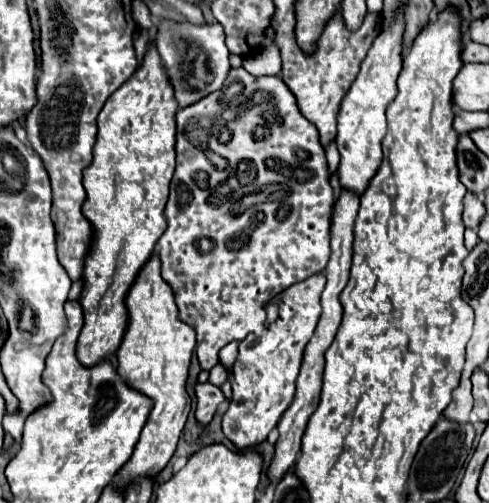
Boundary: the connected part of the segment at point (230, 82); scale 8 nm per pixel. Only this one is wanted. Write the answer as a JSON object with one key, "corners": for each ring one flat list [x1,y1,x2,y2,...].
{"corners":[[232,69,226,77,222,89,206,95,202,101,178,111,176,115,176,171,170,185,170,197,166,203,166,221,168,227,160,241,156,243,156,255,162,263,162,279,172,287,176,305,180,309,180,321,188,323,196,331,196,355,200,361,200,367,204,371,210,371,218,363,218,351,228,345,230,341,242,343,244,337,250,337,254,333,260,333,260,329,268,329,265,326,266,317,260,319,259,314,266,316,266,303,272,301,276,295,286,291,290,285,308,279,310,275,322,273,326,269,326,263,330,259,330,207,332,207,332,187,328,181,328,165,324,149,318,141,318,131,302,113,298,113,298,107,294,105,294,95,290,89,286,89,286,83,280,77,254,77,246,69]]}

